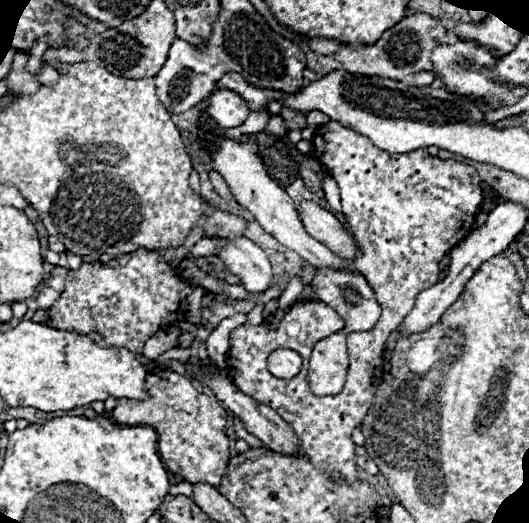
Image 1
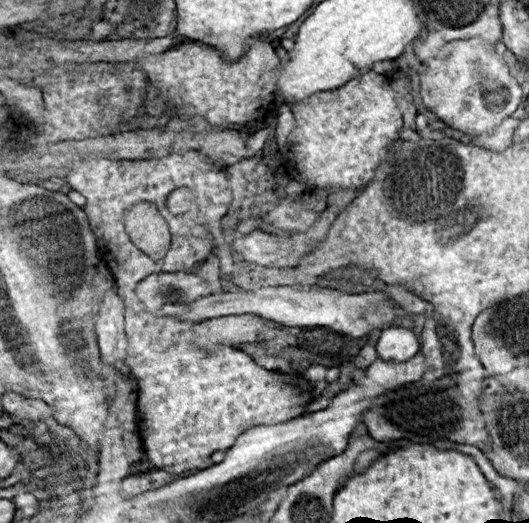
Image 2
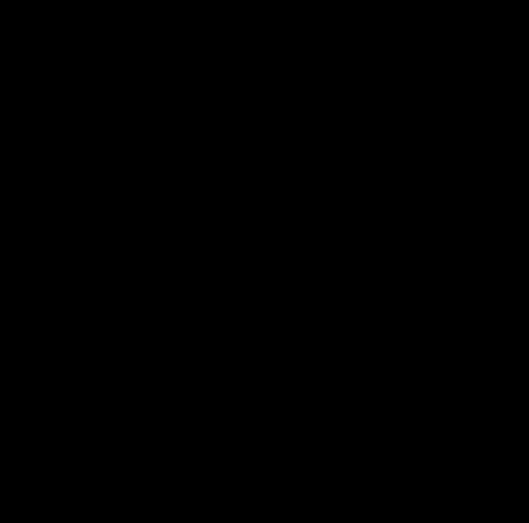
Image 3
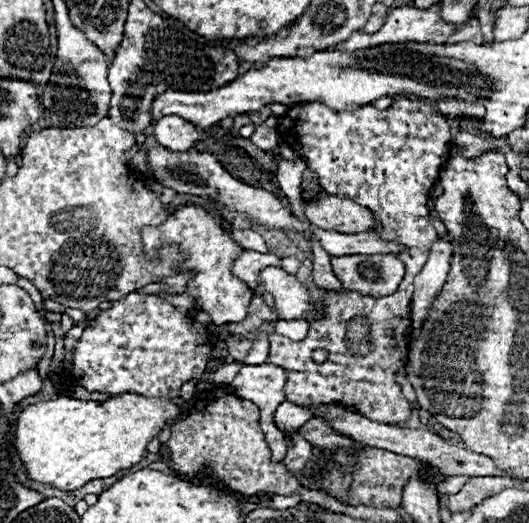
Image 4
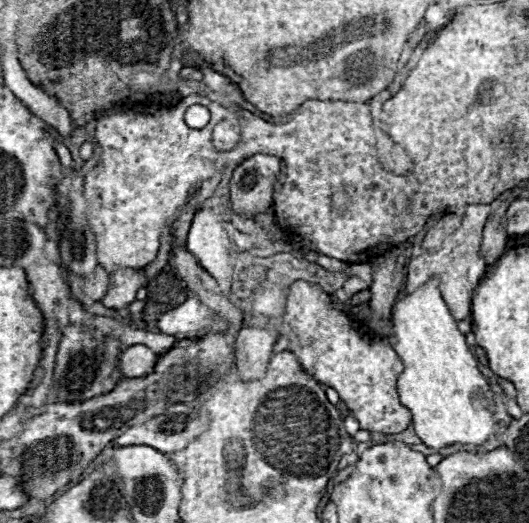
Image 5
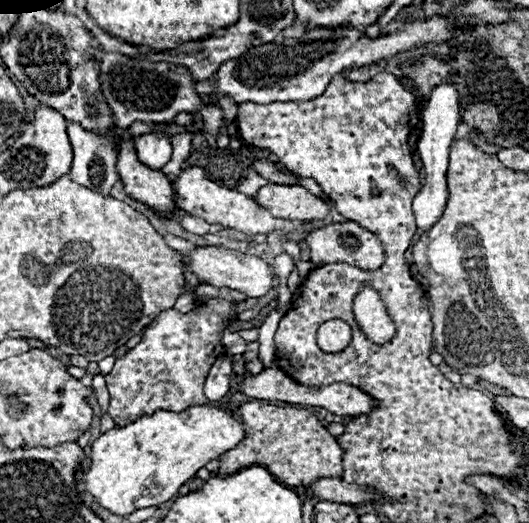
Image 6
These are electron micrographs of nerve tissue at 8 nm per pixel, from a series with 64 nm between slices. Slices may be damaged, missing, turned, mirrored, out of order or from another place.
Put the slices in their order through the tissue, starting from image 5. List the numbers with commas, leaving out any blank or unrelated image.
5, 6, 1, 2, 4

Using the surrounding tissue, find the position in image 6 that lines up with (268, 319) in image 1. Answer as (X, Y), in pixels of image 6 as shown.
(298, 308)

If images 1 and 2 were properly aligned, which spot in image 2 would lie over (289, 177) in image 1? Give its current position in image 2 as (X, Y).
(304, 340)

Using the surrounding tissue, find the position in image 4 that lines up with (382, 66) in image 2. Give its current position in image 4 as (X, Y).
(78, 393)

